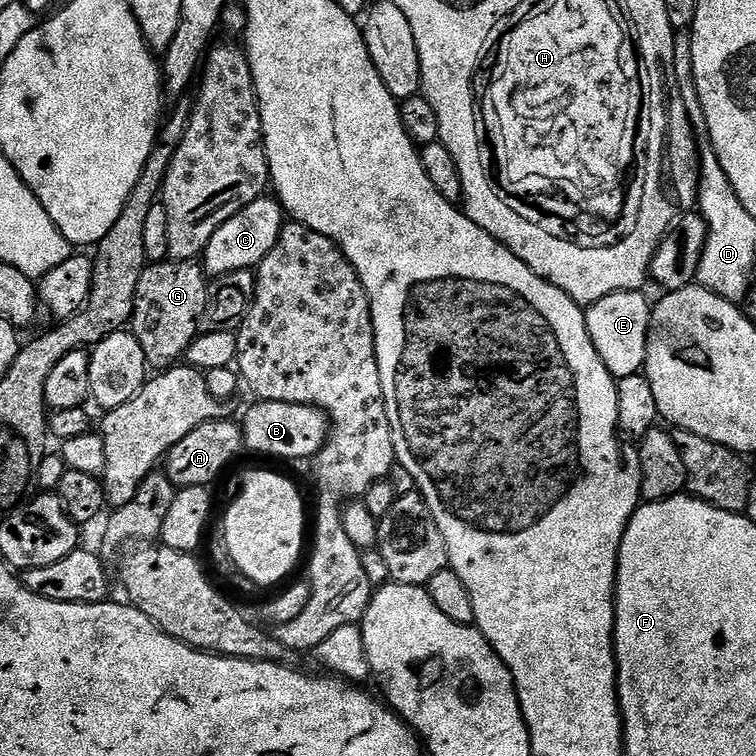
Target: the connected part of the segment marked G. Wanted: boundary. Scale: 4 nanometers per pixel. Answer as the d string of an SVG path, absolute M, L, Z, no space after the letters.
M199 259L167 260L149 263L138 280L135 291L134 314L130 321L130 331L137 338L142 352L146 355L148 366L156 372L167 371L187 353L199 333L201 314L205 312L210 295L209 285L203 263Z

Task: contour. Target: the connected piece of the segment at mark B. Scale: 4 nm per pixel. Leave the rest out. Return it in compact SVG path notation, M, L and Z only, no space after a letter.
M261 400L253 405L242 419L244 448L247 451L257 452L260 456L277 456L280 460L311 461L328 443L330 421L321 408L273 400Z

